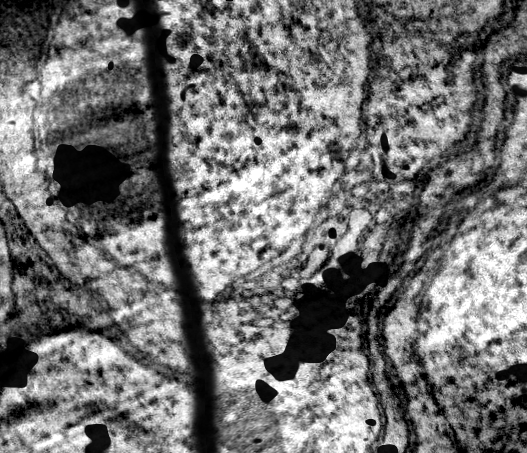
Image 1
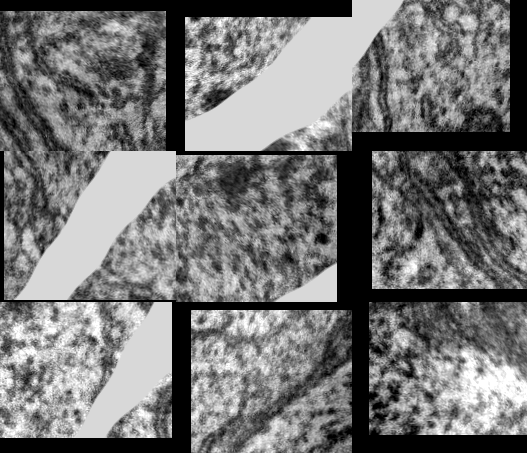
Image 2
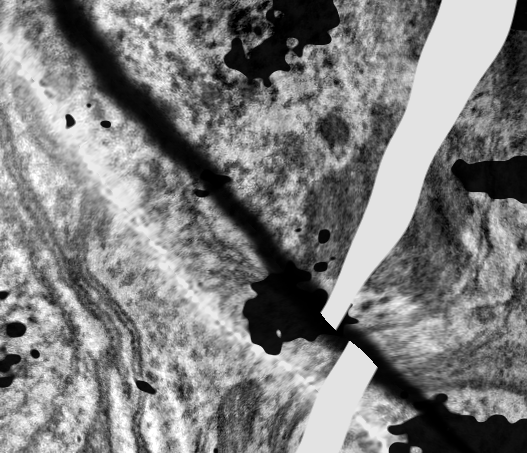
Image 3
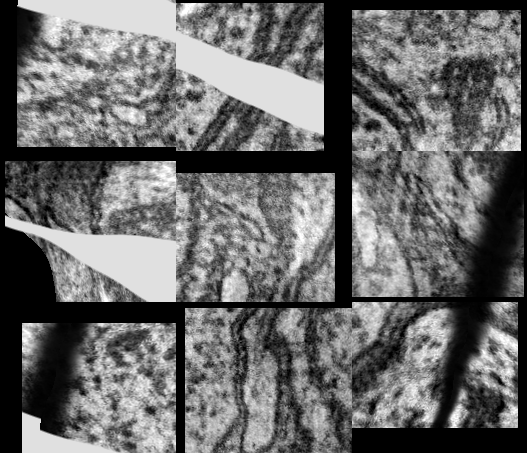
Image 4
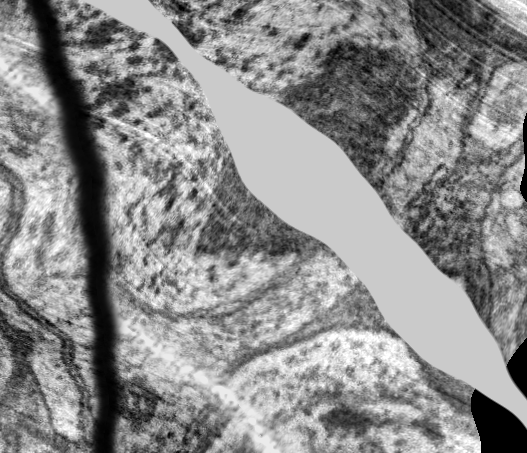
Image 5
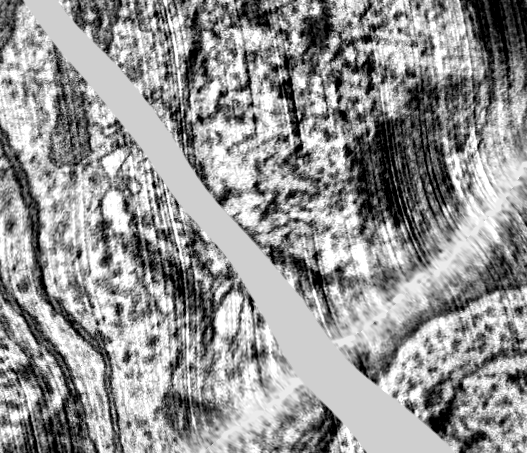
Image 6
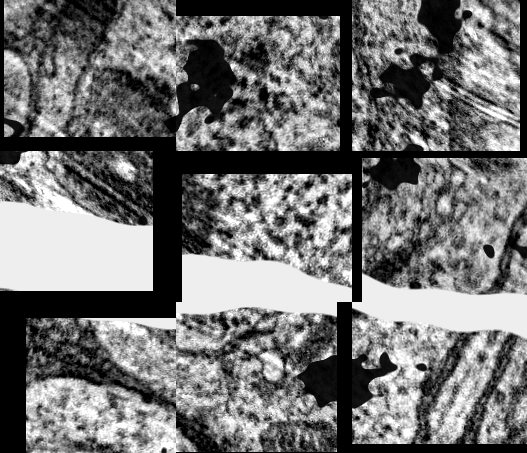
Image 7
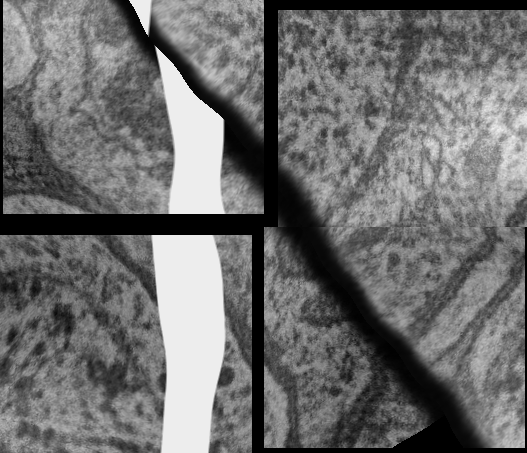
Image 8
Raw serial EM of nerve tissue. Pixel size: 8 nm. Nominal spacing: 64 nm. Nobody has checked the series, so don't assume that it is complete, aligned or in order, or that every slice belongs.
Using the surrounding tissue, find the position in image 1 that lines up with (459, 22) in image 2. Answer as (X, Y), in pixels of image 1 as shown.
(272, 309)

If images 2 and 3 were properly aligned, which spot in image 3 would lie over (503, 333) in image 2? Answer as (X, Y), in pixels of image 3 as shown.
(426, 262)

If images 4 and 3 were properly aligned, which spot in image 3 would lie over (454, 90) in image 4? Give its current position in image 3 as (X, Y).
(247, 407)

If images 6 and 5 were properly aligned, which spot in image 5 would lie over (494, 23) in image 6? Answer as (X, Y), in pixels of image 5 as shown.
(426, 7)

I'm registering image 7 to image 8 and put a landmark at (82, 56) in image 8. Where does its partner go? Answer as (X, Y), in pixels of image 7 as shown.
(76, 115)

